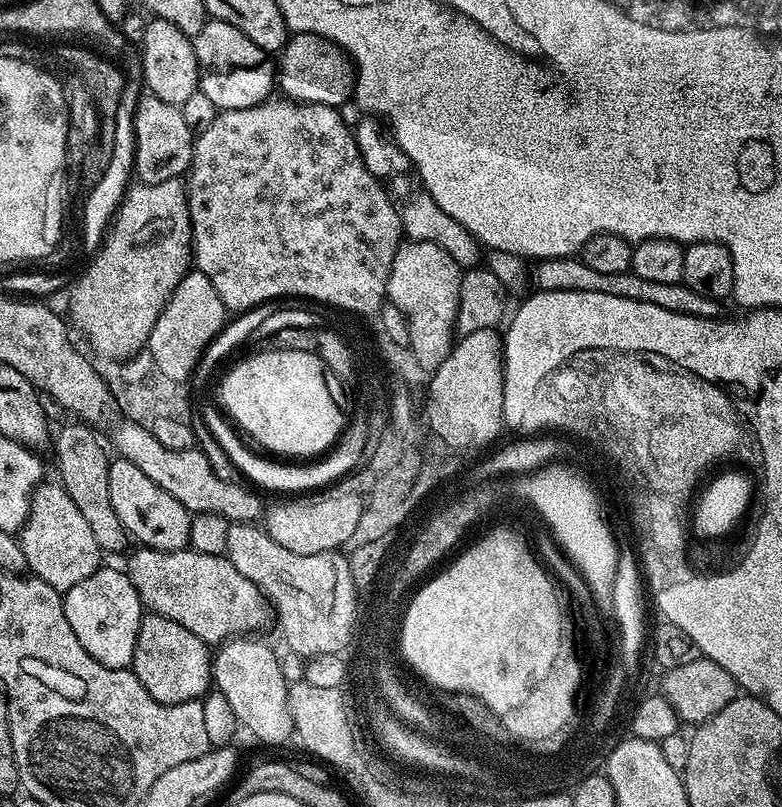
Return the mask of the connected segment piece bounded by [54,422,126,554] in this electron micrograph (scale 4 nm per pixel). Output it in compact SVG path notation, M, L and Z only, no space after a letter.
M72 423L76 424L66 425L57 436L56 433L54 436L56 468L60 471L59 483L64 485L66 494L74 498L74 506L78 506L82 518L86 518L101 553L120 552L124 548L126 533L120 524L118 514L114 514L114 506L110 506L110 486L108 485L110 456L104 453L99 438L92 433L95 431L87 423Z

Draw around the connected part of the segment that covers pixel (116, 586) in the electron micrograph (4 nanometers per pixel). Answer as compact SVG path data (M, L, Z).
M102 566L90 578L82 578L78 586L63 593L64 613L70 627L90 654L107 668L128 668L134 658L140 622L146 615L138 590L131 584L127 571Z

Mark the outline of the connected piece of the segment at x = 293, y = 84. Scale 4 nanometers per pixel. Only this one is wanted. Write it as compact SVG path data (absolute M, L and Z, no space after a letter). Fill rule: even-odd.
M301 32L289 35L284 48L278 53L278 88L287 99L298 100L302 104L325 104L331 108L344 106L353 99L356 91L356 65L353 64L348 53L344 52L334 42L314 34Z

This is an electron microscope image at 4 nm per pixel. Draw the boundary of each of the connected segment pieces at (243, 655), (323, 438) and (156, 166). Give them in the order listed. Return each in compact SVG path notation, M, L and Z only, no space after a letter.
M233 638L215 649L212 658L212 678L215 691L230 702L239 727L264 744L284 744L294 736L288 690L290 684L282 676L277 650L256 640L260 638Z
M306 350L263 351L234 365L225 374L220 384L219 400L223 411L240 428L244 427L262 447L269 448L269 453L281 452L279 455L284 458L316 458L327 453L346 427L343 408L345 385L328 369L326 362L322 362L322 358L306 354Z
M151 94L141 95L136 107L136 159L134 172L139 183L157 184L179 179L191 167L194 133L190 130L177 105L163 102Z

